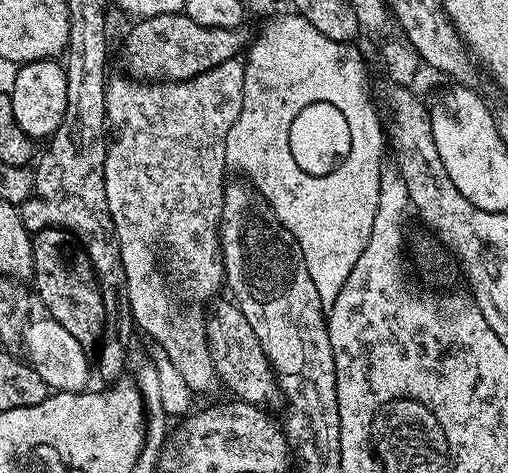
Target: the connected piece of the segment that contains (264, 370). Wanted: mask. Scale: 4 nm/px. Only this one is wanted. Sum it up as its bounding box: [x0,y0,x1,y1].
[207,302,281,405]

